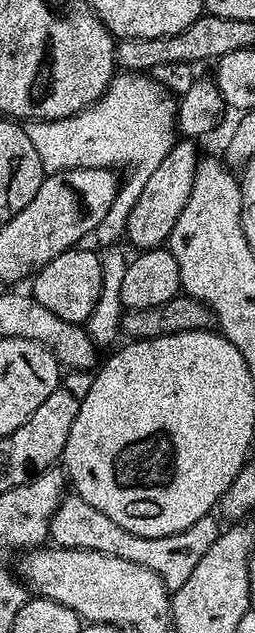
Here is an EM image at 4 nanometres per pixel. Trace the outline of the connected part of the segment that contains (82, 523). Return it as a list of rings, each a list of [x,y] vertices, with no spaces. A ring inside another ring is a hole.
[[[67,494],[59,501],[57,510],[53,514],[49,536],[61,548],[84,548],[94,552],[113,554],[117,558],[125,558],[125,562],[137,562],[137,566],[145,566],[153,570],[153,574],[161,578],[168,593],[173,594],[189,579],[189,574],[193,574],[197,562],[201,562],[201,558],[209,551],[209,546],[217,542],[221,524],[218,524],[215,519],[214,515],[202,516],[197,522],[193,522],[193,526],[177,534],[149,538],[133,534],[125,530],[125,526],[117,526],[117,522],[113,522],[109,514],[101,514],[97,506],[89,506],[85,498]]]

